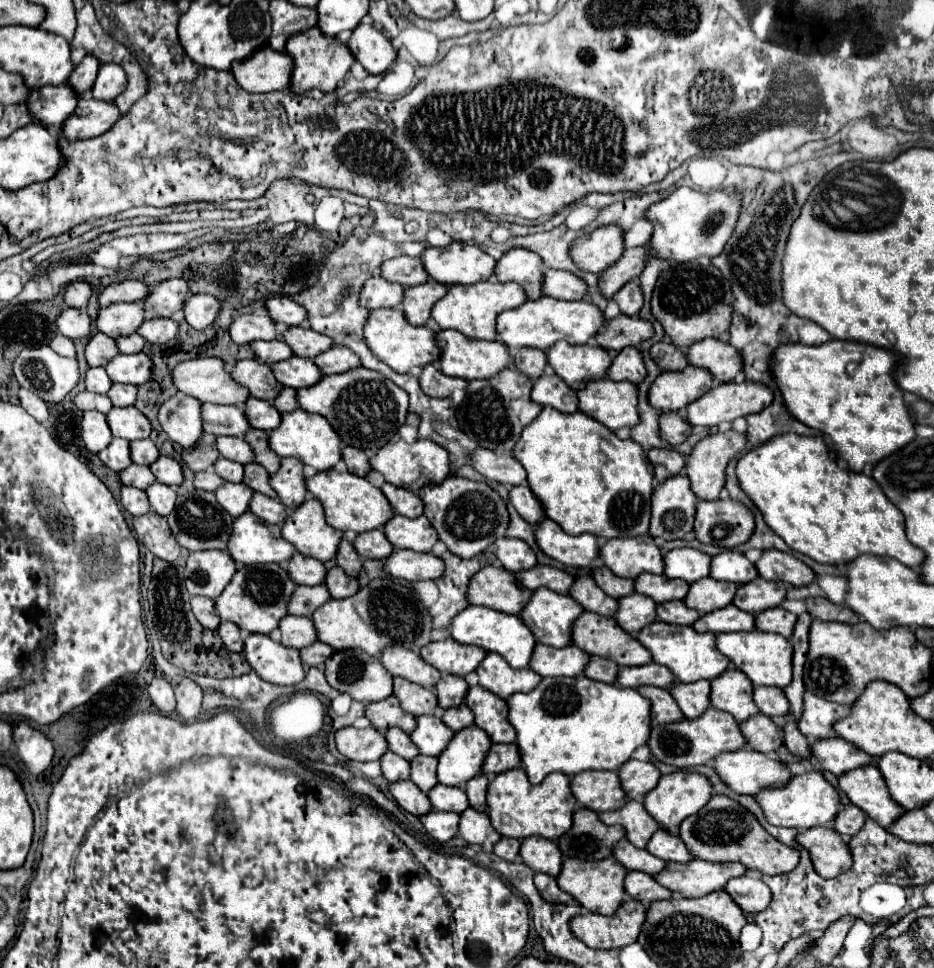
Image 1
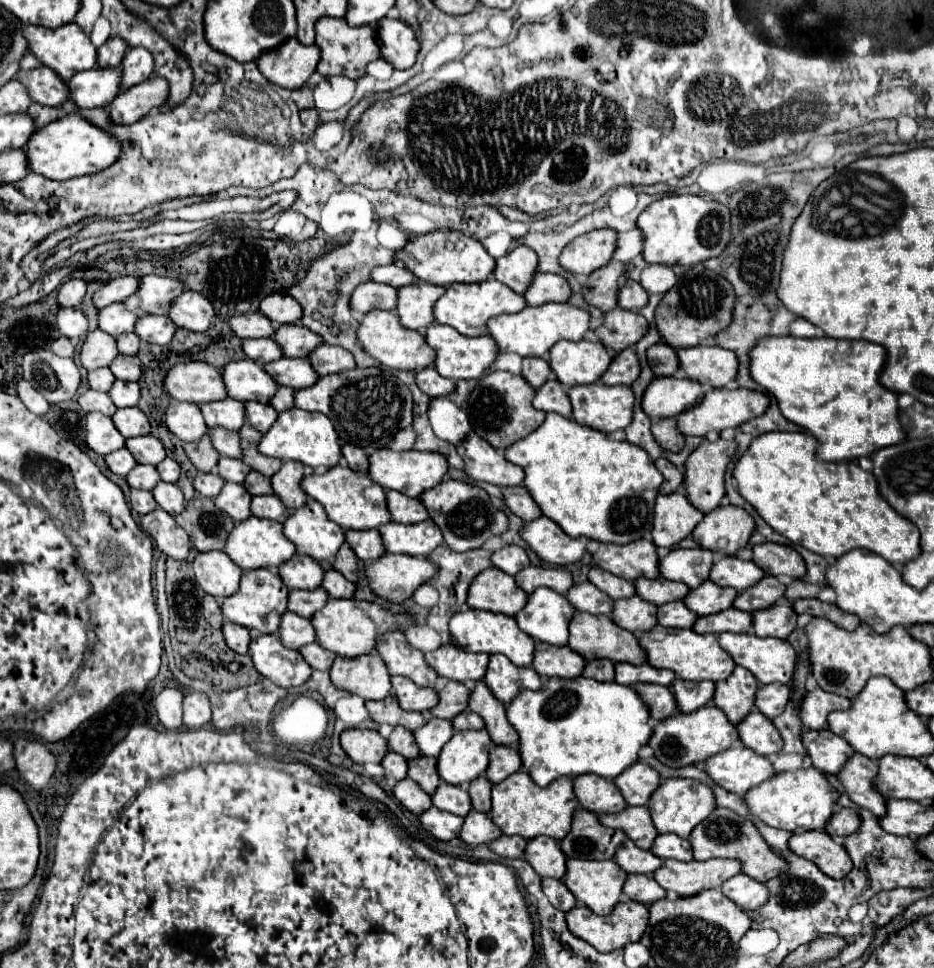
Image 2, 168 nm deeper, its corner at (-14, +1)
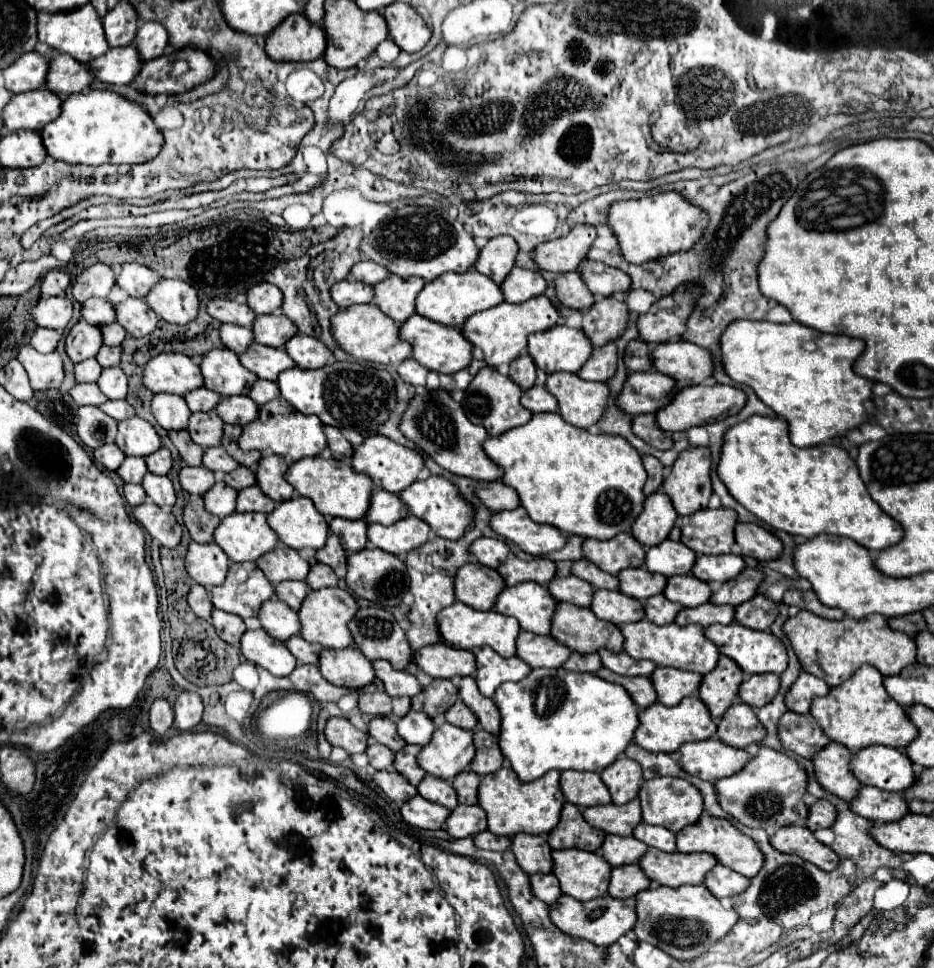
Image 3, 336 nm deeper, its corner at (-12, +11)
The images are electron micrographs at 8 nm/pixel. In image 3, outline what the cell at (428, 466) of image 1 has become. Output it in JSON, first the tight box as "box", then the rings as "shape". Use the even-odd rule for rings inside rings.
{"box":[352,433,424,493],"shape":[[[372,433],[364,439],[364,443],[360,447],[354,449],[354,457],[352,457],[352,467],[358,473],[364,473],[368,477],[372,477],[376,487],[382,487],[390,493],[400,493],[406,487],[410,487],[414,481],[418,481],[422,469],[424,469],[424,455],[416,449],[404,447],[380,433]]]}

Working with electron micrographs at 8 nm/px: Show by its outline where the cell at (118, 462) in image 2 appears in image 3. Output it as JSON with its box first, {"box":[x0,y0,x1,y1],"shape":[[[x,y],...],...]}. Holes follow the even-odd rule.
{"box":[94,443,126,471],"shape":[[[116,443],[98,447],[98,449],[94,451],[94,457],[96,457],[96,461],[98,461],[100,465],[104,465],[104,467],[110,469],[110,471],[116,471],[116,469],[122,465],[122,461],[126,459],[126,455],[120,453],[120,449],[116,447]]]}

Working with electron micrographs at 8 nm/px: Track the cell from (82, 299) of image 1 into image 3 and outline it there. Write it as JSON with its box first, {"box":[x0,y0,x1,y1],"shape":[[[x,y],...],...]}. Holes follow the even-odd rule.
{"box":[42,271,72,297],"shape":[[[50,271],[50,273],[46,273],[46,277],[42,279],[42,297],[64,295],[70,281],[72,281],[72,277],[66,271]]]}

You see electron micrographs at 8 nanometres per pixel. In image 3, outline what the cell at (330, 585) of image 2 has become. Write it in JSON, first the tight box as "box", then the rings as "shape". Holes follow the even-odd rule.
{"box":[306,563,338,589],"shape":[[[316,563],[308,577],[306,577],[306,583],[310,585],[310,589],[324,589],[324,587],[336,587],[338,585],[338,575],[334,573],[332,567],[328,565],[322,565],[322,563]]]}

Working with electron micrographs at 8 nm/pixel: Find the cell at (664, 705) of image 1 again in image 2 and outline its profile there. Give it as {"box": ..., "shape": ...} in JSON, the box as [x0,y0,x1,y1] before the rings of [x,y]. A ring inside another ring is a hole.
{"box":[632,683,676,721],"shape":[[[636,683],[632,687],[640,695],[640,699],[648,705],[652,719],[662,721],[676,711],[676,701],[668,687],[652,685],[652,683]]]}

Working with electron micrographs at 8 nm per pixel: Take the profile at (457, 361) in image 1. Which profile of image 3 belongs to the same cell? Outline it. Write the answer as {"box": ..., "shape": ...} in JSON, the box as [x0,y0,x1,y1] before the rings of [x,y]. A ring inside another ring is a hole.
{"box":[402,315,472,373],"shape":[[[412,315],[404,325],[402,325],[402,337],[412,343],[414,347],[414,359],[438,373],[456,373],[460,369],[466,369],[472,361],[472,343],[468,343],[468,339],[460,333],[458,327],[448,327],[448,325],[440,325],[436,321],[430,321],[426,317],[420,315]]]}

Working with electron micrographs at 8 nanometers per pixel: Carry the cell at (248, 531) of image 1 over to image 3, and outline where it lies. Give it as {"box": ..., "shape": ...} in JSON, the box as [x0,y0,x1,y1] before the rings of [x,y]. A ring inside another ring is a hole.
{"box":[214,513,278,561],"shape":[[[232,513],[222,519],[222,523],[216,527],[214,543],[224,549],[224,553],[230,557],[230,561],[256,561],[260,555],[272,551],[278,543],[278,535],[270,529],[264,513]]]}

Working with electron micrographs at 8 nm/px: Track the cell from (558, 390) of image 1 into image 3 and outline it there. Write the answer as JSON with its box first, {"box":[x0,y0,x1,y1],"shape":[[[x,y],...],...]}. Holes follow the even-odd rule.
{"box":[522,385,558,413],"shape":[[[534,385],[522,395],[522,405],[530,409],[532,413],[540,411],[558,411],[558,401],[556,397],[544,387],[544,385]]]}

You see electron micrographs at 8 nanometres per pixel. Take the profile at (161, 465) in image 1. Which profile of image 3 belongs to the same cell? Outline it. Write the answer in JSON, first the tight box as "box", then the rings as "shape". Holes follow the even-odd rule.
{"box":[146,447,172,475],"shape":[[[160,447],[156,453],[146,457],[146,465],[148,465],[150,473],[166,475],[170,471],[170,467],[172,467],[172,455],[170,455],[170,451],[166,447]]]}

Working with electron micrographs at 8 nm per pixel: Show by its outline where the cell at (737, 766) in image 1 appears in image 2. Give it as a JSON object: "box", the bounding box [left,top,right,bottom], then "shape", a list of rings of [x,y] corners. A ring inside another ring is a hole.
{"box":[704,745,776,795],"shape":[[[734,745],[704,761],[704,771],[714,783],[736,795],[744,795],[776,773],[766,757],[756,755],[744,745]]]}

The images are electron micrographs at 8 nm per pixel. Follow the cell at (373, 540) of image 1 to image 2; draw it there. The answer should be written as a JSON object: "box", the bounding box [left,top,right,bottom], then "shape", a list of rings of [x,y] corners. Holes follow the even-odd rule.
{"box":[346,529,386,563],"shape":[[[376,529],[370,531],[346,531],[346,543],[354,549],[356,557],[364,563],[372,563],[386,551],[382,547],[382,537]]]}

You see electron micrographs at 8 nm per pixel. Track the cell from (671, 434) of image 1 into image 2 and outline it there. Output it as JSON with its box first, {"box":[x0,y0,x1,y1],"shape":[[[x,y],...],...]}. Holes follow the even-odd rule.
{"box":[652,419,684,453],"shape":[[[658,419],[652,421],[652,435],[656,443],[672,453],[680,453],[684,447],[684,435],[678,431],[674,419]]]}

